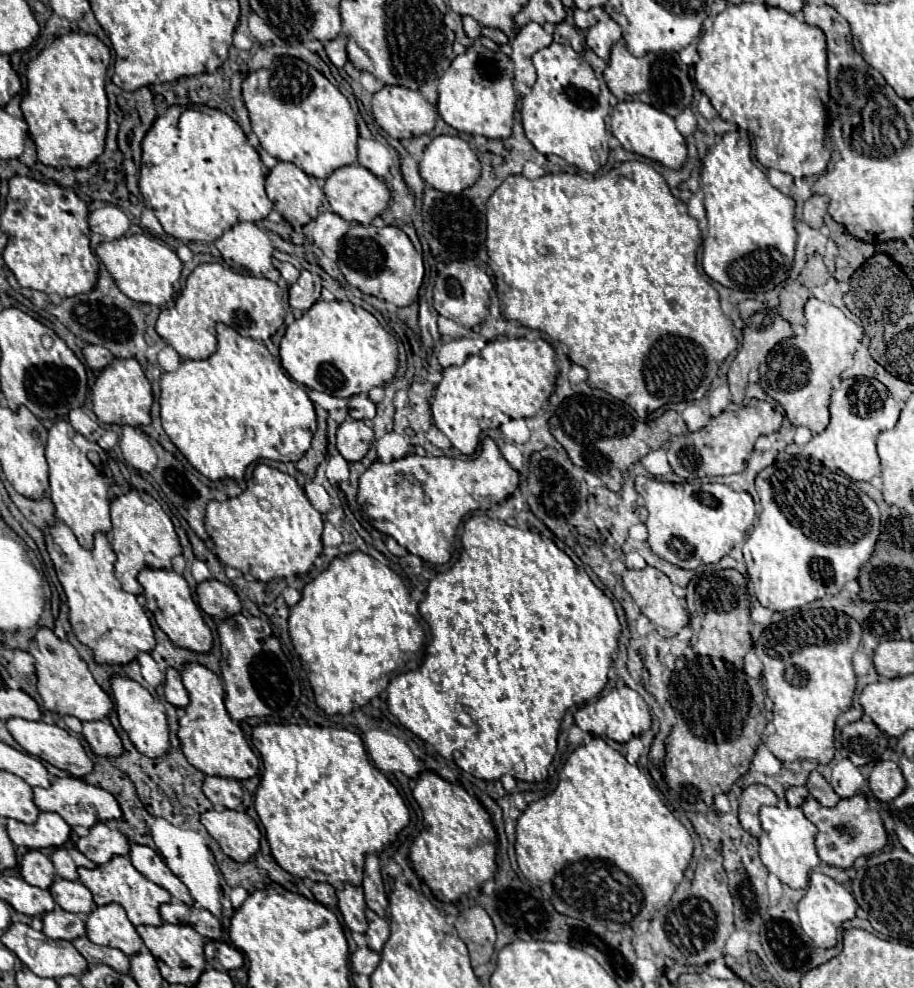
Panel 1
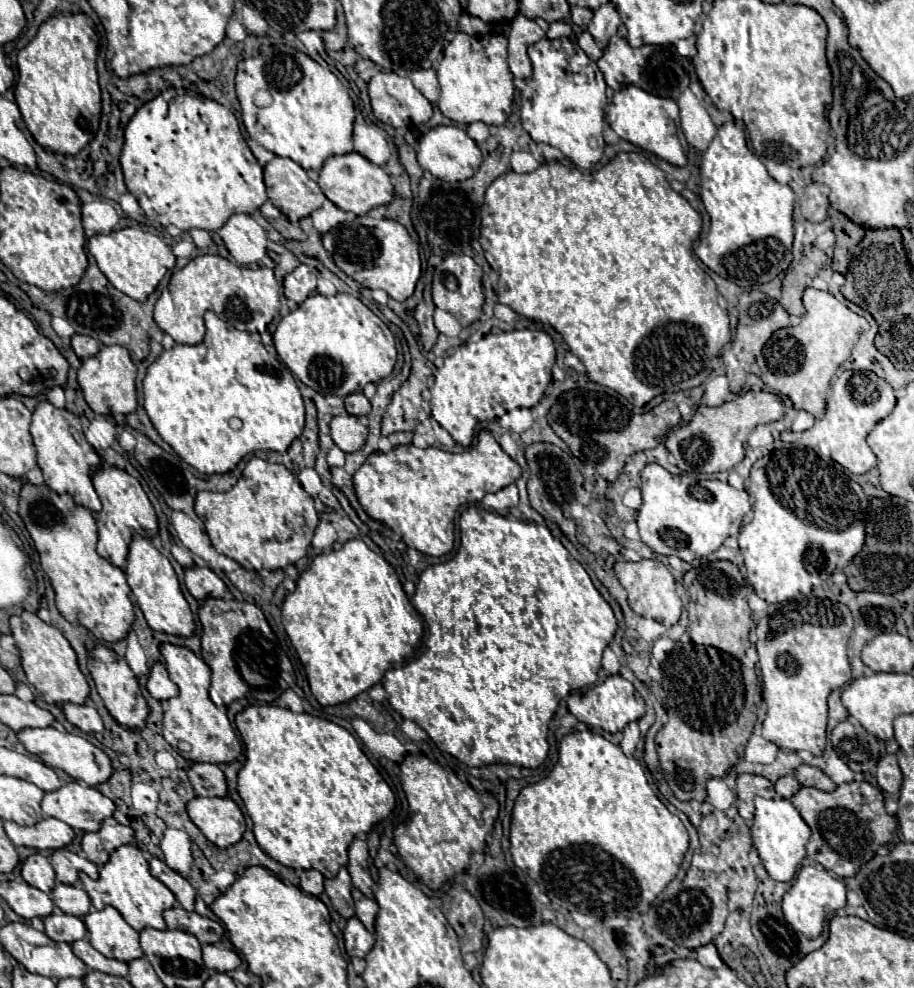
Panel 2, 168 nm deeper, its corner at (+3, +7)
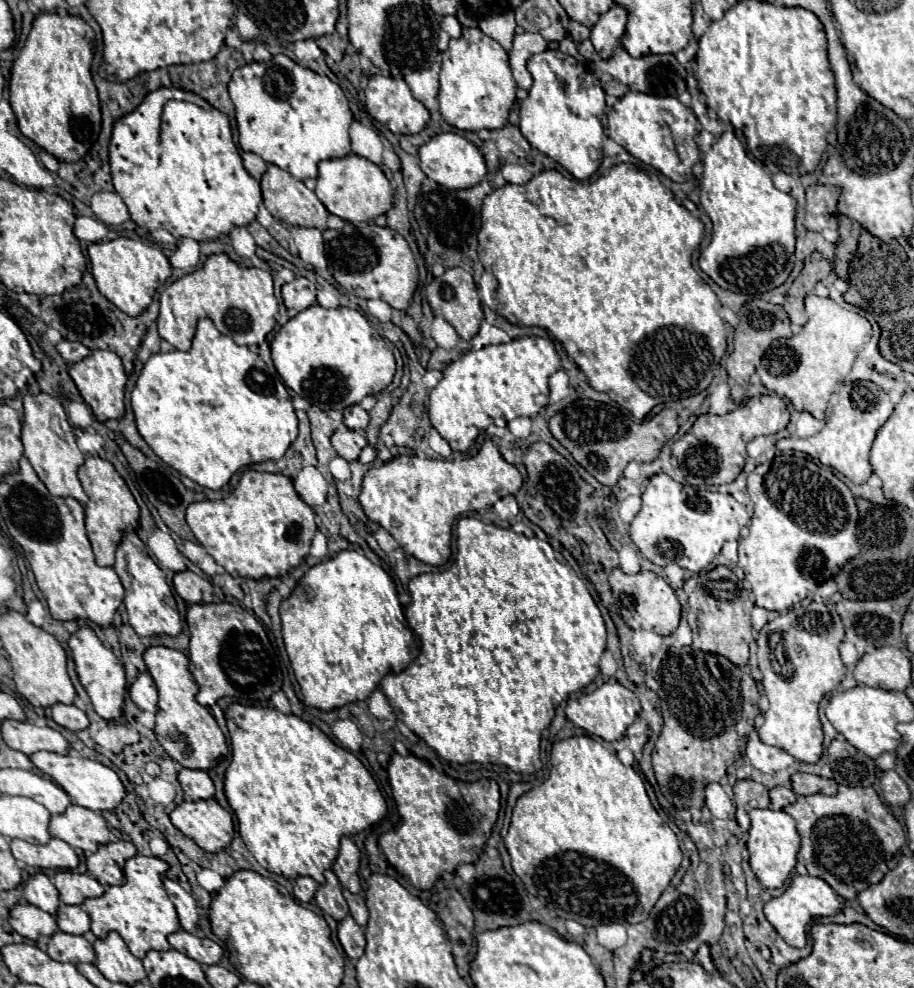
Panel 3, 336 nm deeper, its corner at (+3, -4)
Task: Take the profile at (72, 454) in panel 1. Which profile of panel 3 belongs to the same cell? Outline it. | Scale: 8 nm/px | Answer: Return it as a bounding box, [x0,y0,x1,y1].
[22,393,90,505]

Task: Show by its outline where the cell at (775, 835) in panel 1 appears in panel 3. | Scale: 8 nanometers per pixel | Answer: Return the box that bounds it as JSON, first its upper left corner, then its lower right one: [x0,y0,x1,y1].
[746,809,800,889]

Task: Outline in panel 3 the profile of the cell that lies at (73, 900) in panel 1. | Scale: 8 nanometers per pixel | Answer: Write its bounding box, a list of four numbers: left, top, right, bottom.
[56,903,90,935]

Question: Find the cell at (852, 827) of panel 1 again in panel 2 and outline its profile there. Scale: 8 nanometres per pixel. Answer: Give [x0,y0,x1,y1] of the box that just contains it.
[790,782,898,878]

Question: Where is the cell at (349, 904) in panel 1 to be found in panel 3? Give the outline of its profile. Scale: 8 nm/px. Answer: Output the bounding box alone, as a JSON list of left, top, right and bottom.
[314,871,350,921]

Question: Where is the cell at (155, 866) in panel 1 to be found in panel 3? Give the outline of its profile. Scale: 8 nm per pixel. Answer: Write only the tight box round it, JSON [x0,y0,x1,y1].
[162,879,198,933]

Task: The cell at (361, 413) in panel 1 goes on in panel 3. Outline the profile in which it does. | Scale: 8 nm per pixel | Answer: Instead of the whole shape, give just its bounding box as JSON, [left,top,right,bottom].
[344,405,368,429]

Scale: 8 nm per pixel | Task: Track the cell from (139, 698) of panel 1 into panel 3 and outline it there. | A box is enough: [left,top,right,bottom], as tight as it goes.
[68,627,126,721]

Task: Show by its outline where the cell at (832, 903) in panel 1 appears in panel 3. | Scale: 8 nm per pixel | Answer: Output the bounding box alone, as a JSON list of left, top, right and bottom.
[764,875,840,947]

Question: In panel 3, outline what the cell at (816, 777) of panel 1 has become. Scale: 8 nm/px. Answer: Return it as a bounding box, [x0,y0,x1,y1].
[792,773,833,795]

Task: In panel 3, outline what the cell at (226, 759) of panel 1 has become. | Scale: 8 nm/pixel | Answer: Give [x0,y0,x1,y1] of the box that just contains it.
[144,647,228,771]

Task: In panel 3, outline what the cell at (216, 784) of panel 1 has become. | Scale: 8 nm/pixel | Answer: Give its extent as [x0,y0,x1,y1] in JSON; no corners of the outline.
[178,769,214,801]

